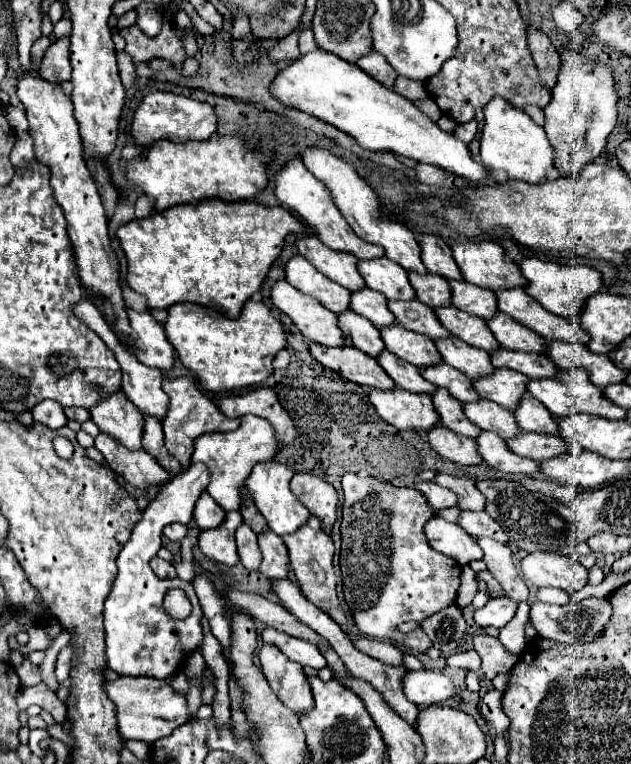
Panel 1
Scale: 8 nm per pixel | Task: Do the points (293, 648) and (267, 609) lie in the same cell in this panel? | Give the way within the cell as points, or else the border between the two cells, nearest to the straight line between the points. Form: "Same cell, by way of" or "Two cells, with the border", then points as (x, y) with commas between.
Two cells, with the border (266, 626), (289, 633), (292, 637), (313, 643), (326, 658), (327, 665)

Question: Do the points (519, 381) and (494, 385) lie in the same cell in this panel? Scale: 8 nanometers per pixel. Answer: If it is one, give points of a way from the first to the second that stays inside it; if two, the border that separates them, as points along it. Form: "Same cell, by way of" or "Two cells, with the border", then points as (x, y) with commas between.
Same cell, by way of (502, 378)

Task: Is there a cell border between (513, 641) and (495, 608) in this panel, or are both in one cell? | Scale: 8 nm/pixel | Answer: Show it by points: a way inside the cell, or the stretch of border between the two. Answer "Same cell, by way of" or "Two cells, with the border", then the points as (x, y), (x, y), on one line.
Two cells, with the border (500, 630), (502, 627), (505, 627), (510, 621), (513, 621), (513, 618), (516, 616), (518, 602)

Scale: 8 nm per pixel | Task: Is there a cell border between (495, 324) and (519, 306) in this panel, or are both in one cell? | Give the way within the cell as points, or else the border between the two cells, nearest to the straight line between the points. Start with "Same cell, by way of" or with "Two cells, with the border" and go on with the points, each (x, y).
Two cells, with the border (499, 312), (509, 315), (512, 319), (535, 331), (539, 336), (544, 337), (548, 341)

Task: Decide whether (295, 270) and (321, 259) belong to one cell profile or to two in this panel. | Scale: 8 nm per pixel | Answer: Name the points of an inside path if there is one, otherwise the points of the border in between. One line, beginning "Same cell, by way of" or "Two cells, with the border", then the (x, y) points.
Two cells, with the border (299, 254), (303, 255), (322, 275), (352, 292)

